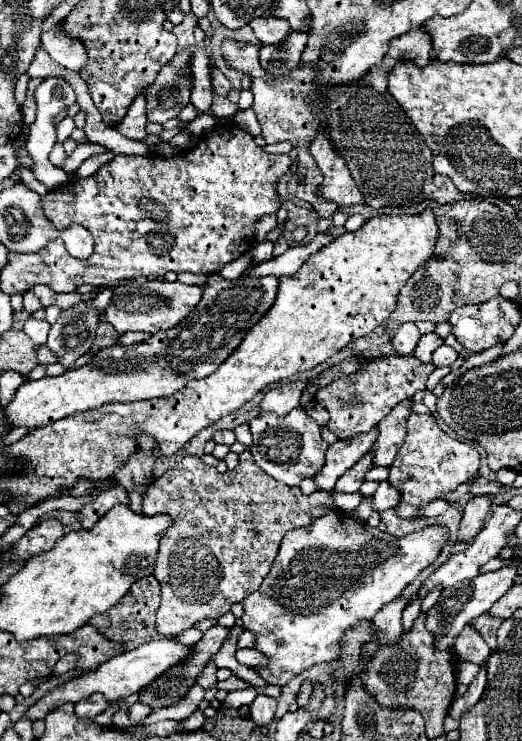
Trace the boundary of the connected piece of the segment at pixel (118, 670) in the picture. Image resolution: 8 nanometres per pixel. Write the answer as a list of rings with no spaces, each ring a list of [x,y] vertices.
[[[163,638],[163,640],[149,640],[145,644],[141,644],[139,648],[135,650],[129,650],[129,652],[123,652],[107,662],[103,662],[97,670],[91,670],[91,672],[83,672],[79,676],[73,676],[71,680],[67,680],[65,684],[57,686],[53,692],[45,694],[41,700],[37,701],[29,710],[27,710],[27,716],[31,720],[45,719],[45,716],[65,704],[65,702],[79,702],[79,700],[85,700],[89,698],[91,694],[95,692],[101,692],[107,700],[121,700],[125,696],[131,696],[135,692],[139,692],[141,688],[145,688],[149,682],[153,682],[157,676],[161,676],[161,672],[165,672],[165,668],[181,662],[187,654],[191,652],[189,646],[183,646],[183,644],[177,644],[175,640],[171,638]]]

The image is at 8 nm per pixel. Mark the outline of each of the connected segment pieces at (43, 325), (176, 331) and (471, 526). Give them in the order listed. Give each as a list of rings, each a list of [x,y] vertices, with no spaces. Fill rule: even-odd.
[[[29,318],[23,326],[25,334],[35,342],[35,344],[45,344],[47,342],[47,334],[51,330],[51,324],[47,320],[35,320],[35,318]]]
[[[211,274],[207,276],[207,282],[203,286],[203,298],[197,304],[197,308],[175,328],[167,332],[157,332],[151,338],[131,344],[131,346],[109,346],[97,352],[95,362],[89,362],[81,368],[67,370],[61,376],[55,378],[41,378],[37,382],[25,382],[17,388],[13,400],[3,406],[3,416],[9,426],[19,428],[43,428],[49,426],[61,418],[73,416],[77,412],[87,412],[101,408],[103,404],[111,402],[133,402],[133,400],[151,400],[151,398],[161,398],[161,396],[171,396],[177,390],[181,390],[189,380],[205,378],[211,372],[217,370],[217,366],[233,352],[233,348],[239,346],[239,342],[245,338],[249,328],[267,312],[267,308],[273,304],[275,294],[277,294],[277,284],[279,280],[275,276],[265,276],[265,278],[251,278],[251,276],[241,276],[235,282],[225,280],[221,274]]]
[[[477,496],[471,502],[467,502],[463,518],[459,522],[459,542],[469,542],[479,534],[479,530],[485,526],[489,504],[489,496]]]

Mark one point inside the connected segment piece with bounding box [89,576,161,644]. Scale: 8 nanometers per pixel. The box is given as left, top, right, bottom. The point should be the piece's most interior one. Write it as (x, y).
(134, 615)

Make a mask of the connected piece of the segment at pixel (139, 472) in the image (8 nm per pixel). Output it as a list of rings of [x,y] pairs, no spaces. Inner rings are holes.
[[[139,436],[139,452],[133,454],[127,464],[123,468],[117,470],[115,480],[129,492],[131,496],[131,510],[141,514],[141,504],[143,498],[149,490],[149,486],[153,484],[151,476],[153,476],[153,464],[155,464],[155,456],[153,456],[155,444],[151,436]]]

